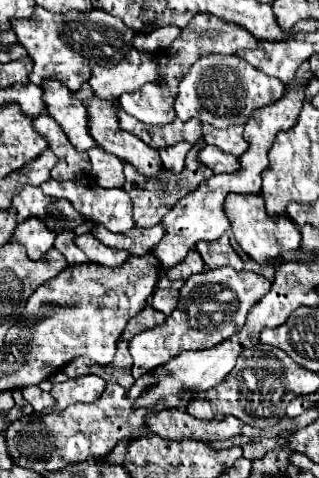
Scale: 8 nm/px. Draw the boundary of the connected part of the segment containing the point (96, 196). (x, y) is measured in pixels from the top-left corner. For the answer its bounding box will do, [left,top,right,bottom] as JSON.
[41,176,134,232]

